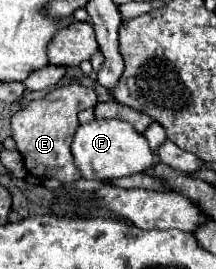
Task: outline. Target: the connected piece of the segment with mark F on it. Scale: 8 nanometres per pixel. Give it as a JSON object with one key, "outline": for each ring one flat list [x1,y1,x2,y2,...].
{"outline":[[92,120,80,124,72,142,72,154,78,170,90,180,108,180,144,172,154,164,154,154,138,130,124,120]]}

